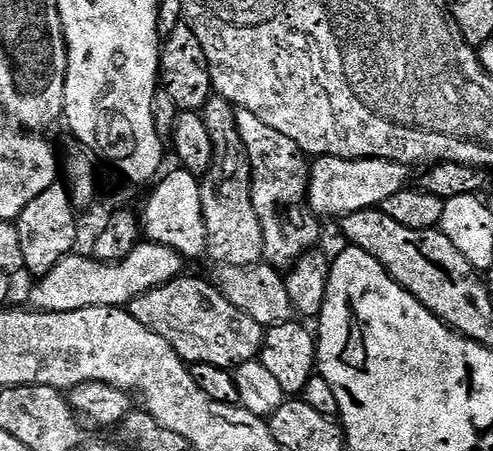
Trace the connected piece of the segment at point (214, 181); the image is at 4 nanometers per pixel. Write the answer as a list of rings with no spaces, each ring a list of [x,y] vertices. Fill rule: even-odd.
[[[213,95],[202,110],[202,119],[208,127],[216,157],[207,169],[209,172],[202,176],[200,189],[208,235],[207,255],[213,256],[217,265],[245,268],[264,260],[264,239],[262,222],[258,222],[252,201],[252,164],[236,129],[236,114],[237,109],[217,95]]]

